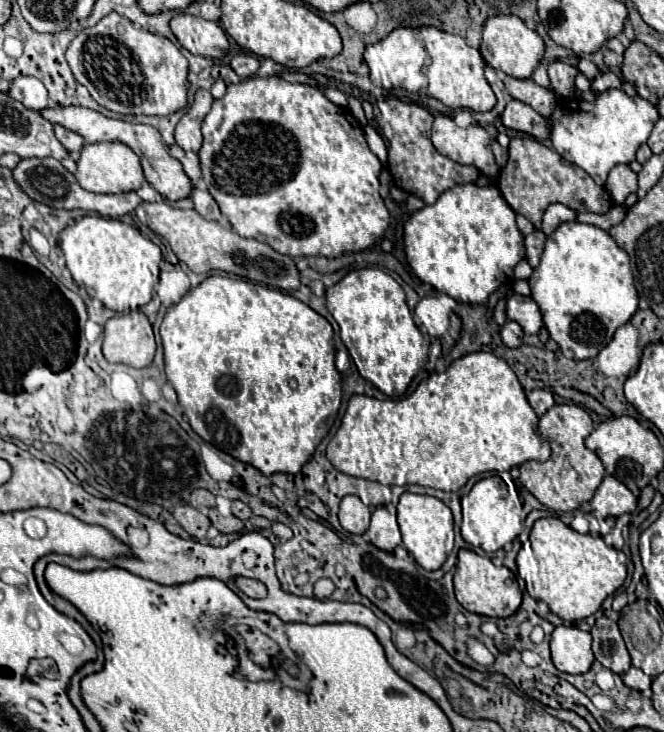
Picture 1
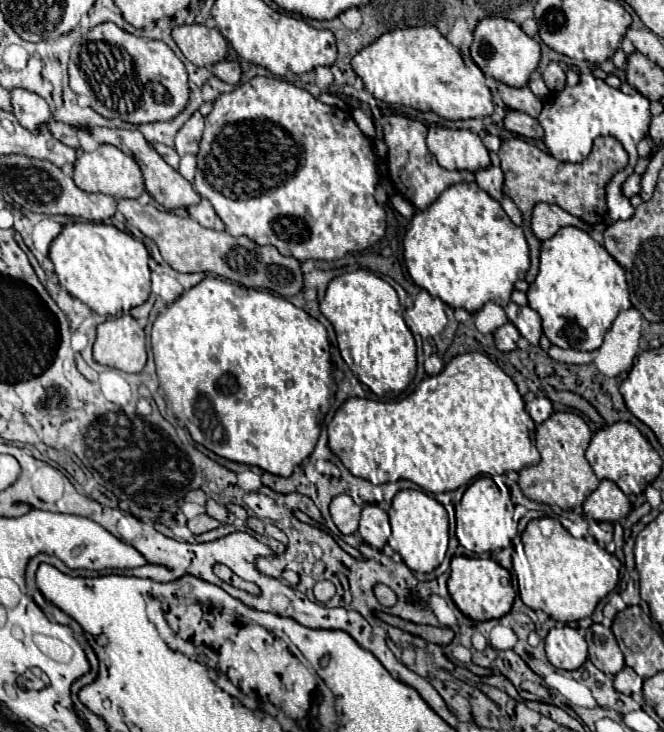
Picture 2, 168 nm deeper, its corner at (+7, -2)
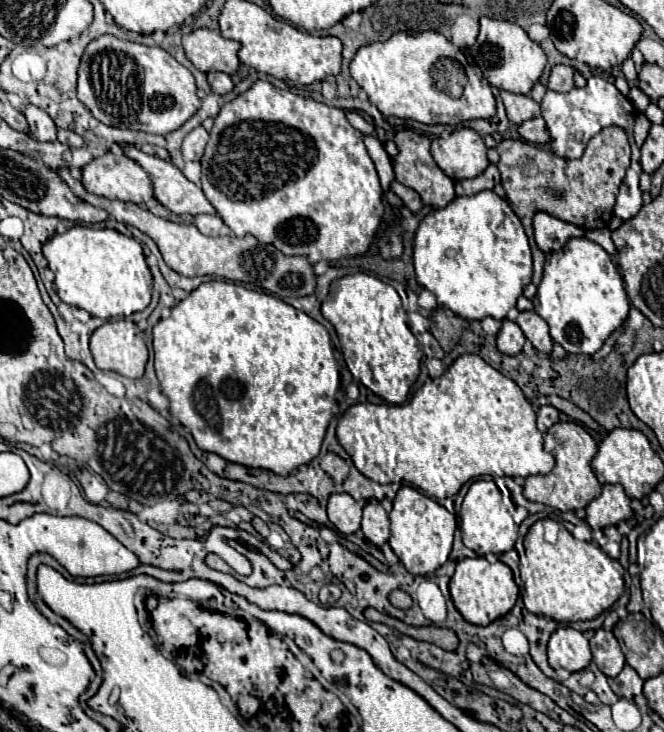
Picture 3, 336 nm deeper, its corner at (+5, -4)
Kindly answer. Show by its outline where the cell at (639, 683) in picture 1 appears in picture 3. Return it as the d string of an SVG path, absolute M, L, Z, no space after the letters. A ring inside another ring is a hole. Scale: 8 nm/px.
M624 665L622 673L618 673L618 677L612 679L612 691L618 697L632 701L636 695L642 693L642 683L644 681L638 677L638 673L630 665Z

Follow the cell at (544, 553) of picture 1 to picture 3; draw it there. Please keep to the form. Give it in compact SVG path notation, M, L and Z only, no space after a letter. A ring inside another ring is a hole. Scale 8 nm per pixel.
M547 518L542 529L542 521L536 521L523 540L525 556L519 556L523 603L529 612L542 613L558 623L596 619L624 593L624 567L616 559L610 559L594 541L578 541L560 525Z

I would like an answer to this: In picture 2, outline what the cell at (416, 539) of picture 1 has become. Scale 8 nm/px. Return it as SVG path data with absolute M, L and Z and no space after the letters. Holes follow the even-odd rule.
M406 489L396 493L388 510L391 535L388 545L402 555L404 563L418 573L430 573L434 571L442 559L445 558L448 549L448 513L446 509L432 499L430 495L414 489Z

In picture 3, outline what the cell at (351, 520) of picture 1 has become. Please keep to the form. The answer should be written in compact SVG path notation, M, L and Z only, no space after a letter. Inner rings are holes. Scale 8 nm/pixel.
M334 493L328 499L328 519L344 535L356 533L360 529L362 505L358 505L348 493Z

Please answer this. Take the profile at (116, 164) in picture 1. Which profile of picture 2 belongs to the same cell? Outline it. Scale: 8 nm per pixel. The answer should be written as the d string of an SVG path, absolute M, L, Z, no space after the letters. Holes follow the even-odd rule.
M100 145L96 151L90 151L90 153L84 151L74 163L74 183L82 191L104 193L116 199L124 199L124 197L136 199L144 193L144 181L142 181L142 171L138 163L114 145Z

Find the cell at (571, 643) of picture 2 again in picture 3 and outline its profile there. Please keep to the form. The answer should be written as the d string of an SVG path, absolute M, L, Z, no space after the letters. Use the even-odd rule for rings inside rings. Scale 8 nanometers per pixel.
M570 625L558 627L548 641L548 663L552 669L566 669L570 673L582 671L590 665L592 652L589 640Z

